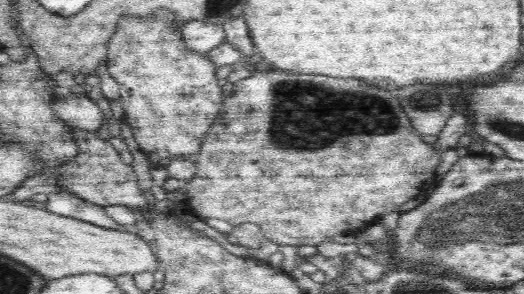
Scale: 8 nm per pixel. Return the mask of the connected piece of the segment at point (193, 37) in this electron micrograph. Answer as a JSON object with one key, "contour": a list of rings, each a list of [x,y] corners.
{"contour":[[[190,21],[184,25],[184,41],[192,51],[208,53],[211,49],[224,43],[224,28],[222,24]]]}

